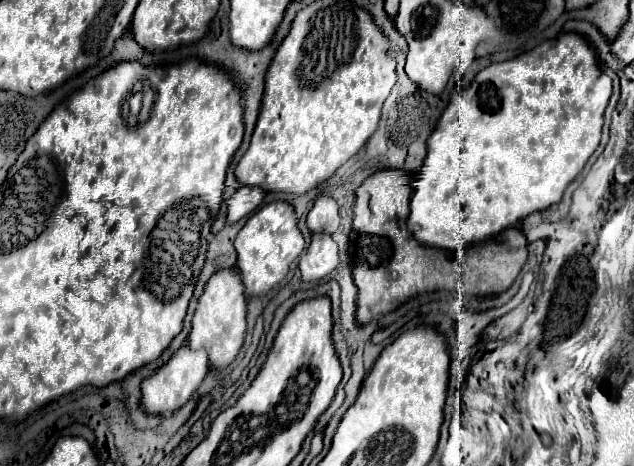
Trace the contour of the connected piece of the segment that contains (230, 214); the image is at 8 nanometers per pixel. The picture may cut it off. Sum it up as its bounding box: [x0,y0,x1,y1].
[226,186,264,222]

